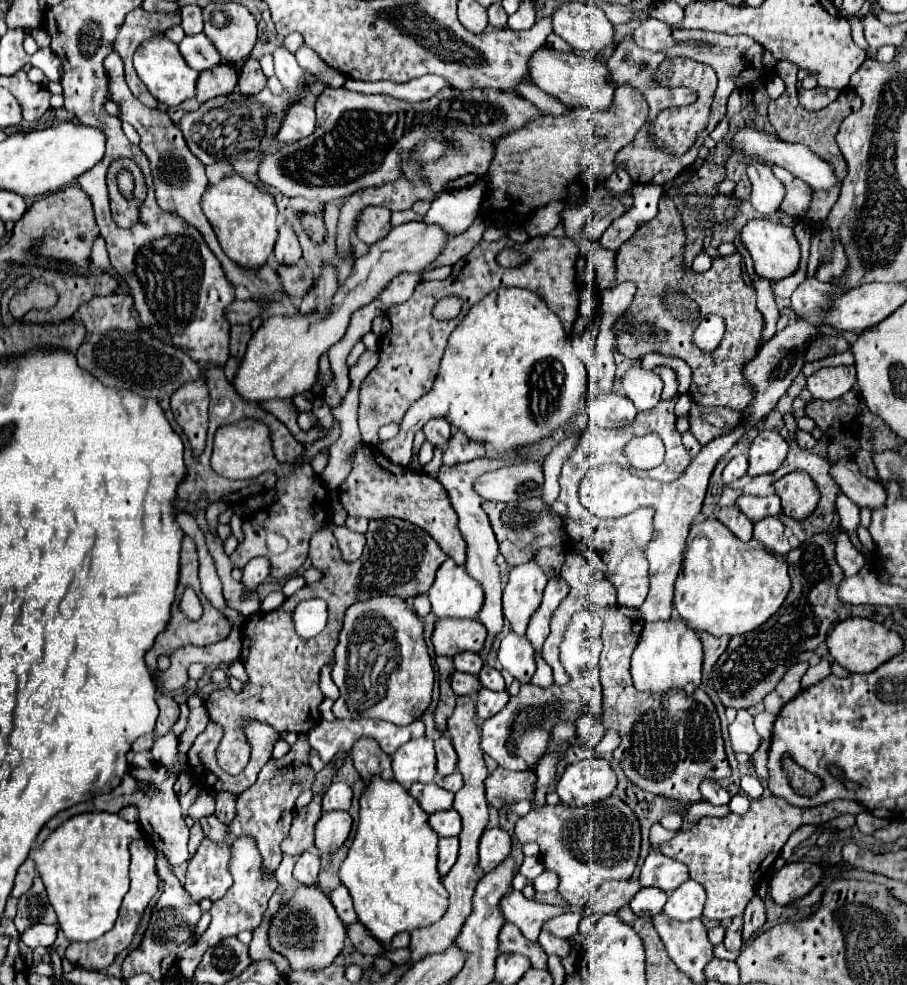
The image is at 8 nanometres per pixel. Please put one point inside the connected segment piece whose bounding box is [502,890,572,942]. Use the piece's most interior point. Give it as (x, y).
(529, 916)

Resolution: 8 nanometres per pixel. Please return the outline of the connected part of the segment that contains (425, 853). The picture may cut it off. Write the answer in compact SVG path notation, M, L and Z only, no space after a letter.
M372 782L360 798L360 822L354 836L354 842L348 850L346 860L340 866L340 880L348 888L358 922L384 946L400 932L412 932L414 928L426 928L438 922L448 908L448 892L440 882L436 870L438 862L438 836L428 830L428 814L416 806L416 800L410 798L408 790L398 782Z

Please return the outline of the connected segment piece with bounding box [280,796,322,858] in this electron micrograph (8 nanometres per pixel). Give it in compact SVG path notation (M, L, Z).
M322 796L314 798L306 808L298 810L290 828L288 838L282 842L282 854L284 856L300 856L304 850L314 848L314 824L322 816Z

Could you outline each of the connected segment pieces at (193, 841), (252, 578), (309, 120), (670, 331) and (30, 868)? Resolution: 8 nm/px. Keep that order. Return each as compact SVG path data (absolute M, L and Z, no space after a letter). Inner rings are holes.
M196 820L196 822L194 822L194 826L190 828L190 842L188 842L188 850L190 850L190 854L192 854L192 856L196 854L196 848L198 848L198 844L202 842L202 838L204 838L204 832L202 832L200 822Z
M256 556L252 558L246 566L244 566L244 578L242 578L242 584L250 590L256 590L258 584L262 584L268 576L270 576L270 560L266 556Z
M294 104L280 128L280 134L276 136L278 142L298 142L314 132L314 110L304 104Z
M672 198L660 200L660 214L648 224L642 226L620 250L616 252L616 280L614 284L632 282L636 284L636 294L630 304L630 308L624 312L620 322L614 326L616 344L614 350L624 354L630 360L638 360L646 354L658 352L664 356L680 358L692 368L692 384L688 390L688 396L694 404L704 404L707 407L726 406L736 412L744 412L746 406L753 401L753 389L748 381L742 377L742 368L756 356L756 348L760 342L760 334L764 328L764 320L760 310L756 308L756 290L748 286L742 280L742 268L740 268L740 254L716 258L712 262L712 268L706 272L694 272L684 270L684 244L686 244L686 232L682 226L682 214L676 208ZM708 314L720 314L726 322L726 332L722 336L722 342L712 352L702 352L696 348L692 334L702 320L702 316Z
M28 858L28 860L18 868L16 884L14 884L12 896L14 896L14 898L20 898L22 894L26 894L26 892L32 888L32 880L34 880L34 876L36 876L36 866L34 866L34 862Z

